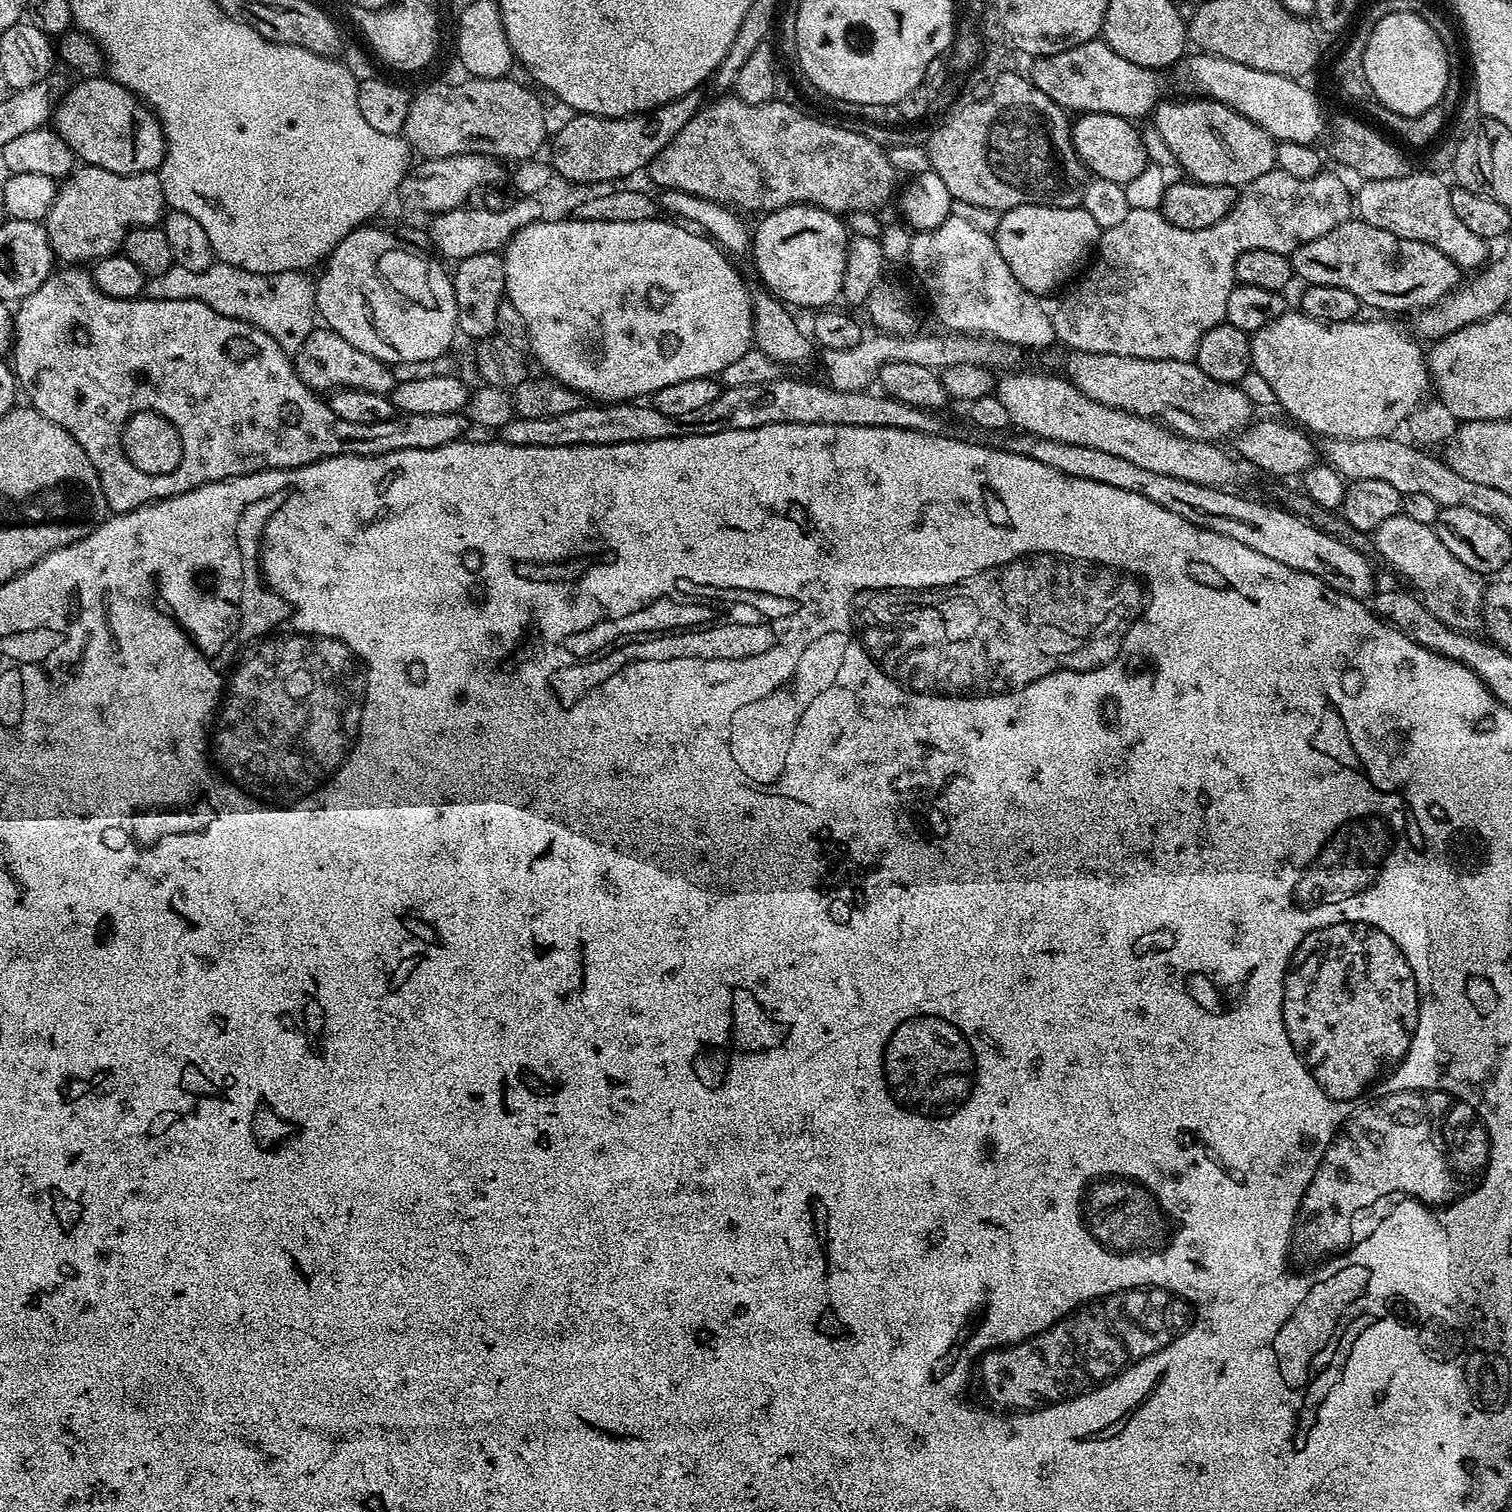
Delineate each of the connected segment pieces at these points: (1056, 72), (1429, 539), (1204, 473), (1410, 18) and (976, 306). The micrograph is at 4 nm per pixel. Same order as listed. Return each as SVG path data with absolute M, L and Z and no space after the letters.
M1100 38L1087 40L1085 44L1062 50L1058 54L1039 57L1033 64L1036 65L1030 71L1032 83L1059 108L1072 114L1114 114L1136 122L1139 121L1139 116L1144 116L1147 112L1149 115L1162 99L1161 73L1157 69L1126 62L1122 54L1114 54L1114 50L1110 50L1110 46Z
M1402 514L1386 518L1386 522L1376 528L1374 548L1384 555L1385 562L1394 571L1412 580L1411 587L1424 601L1426 610L1438 618L1438 622L1446 622L1446 626L1459 632L1476 634L1481 631L1485 585L1480 585L1481 577L1477 573L1462 566L1462 562L1458 562L1458 558L1442 546L1433 525L1414 522L1414 518L1406 518Z
M1060 374L1008 376L997 383L994 395L1006 406L1013 425L1030 436L1070 442L1074 446L1094 446L1094 450L1106 450L1106 454L1118 454L1118 458L1127 458L1134 466L1154 470L1154 474L1166 474L1211 488L1232 490L1237 487L1235 484L1244 484L1254 476L1252 465L1231 455L1228 457L1220 449L1223 447L1202 440L1187 440L1155 420L1094 402Z
M1413 12L1386 14L1374 26L1370 42L1366 42L1364 69L1381 109L1417 116L1441 103L1448 88L1448 52L1436 32L1439 31L1433 25Z
M949 215L942 226L933 228L931 232L916 232L912 245L908 248L908 260L932 303L932 312L945 324L948 332L979 334L985 338L1010 344L1017 349L1048 348L1057 343L1056 331L1052 325L1052 317L1039 299L1027 292L1014 278L1010 266L1002 258L995 239L989 233L970 226L970 222L962 222L962 218Z

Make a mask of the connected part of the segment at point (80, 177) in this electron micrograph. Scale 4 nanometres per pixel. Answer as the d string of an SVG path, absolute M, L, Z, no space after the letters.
M80 166L59 185L54 206L50 206L46 227L53 257L69 265L95 262L101 257L117 255L123 249L129 228L150 228L159 225L166 215L162 182L156 172L135 172L129 176L114 174L91 166Z

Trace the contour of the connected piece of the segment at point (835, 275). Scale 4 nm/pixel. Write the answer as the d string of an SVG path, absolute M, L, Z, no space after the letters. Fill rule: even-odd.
M791 204L778 208L767 213L761 220L764 221L757 228L755 226L751 237L750 256L756 259L756 268L764 279L763 287L793 309L824 310L835 305L832 303L838 300L842 290L842 274L846 274L846 250L850 233L845 221L837 213L827 212L812 204Z

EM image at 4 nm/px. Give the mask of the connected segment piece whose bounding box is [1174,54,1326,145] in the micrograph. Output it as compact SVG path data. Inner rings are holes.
M1207 54L1185 55L1179 64L1175 65L1176 80L1185 88L1185 93L1196 98L1207 98L1217 100L1226 106L1230 106L1238 114L1250 118L1266 134L1270 134L1277 142L1298 142L1299 144L1317 143L1316 139L1326 132L1326 122L1324 126L1324 112L1320 109L1320 104L1316 101L1316 96L1308 88L1303 88L1299 79L1283 76L1282 74L1266 74L1266 70L1250 70L1250 66L1242 66L1242 62L1230 62L1221 56L1210 56Z

